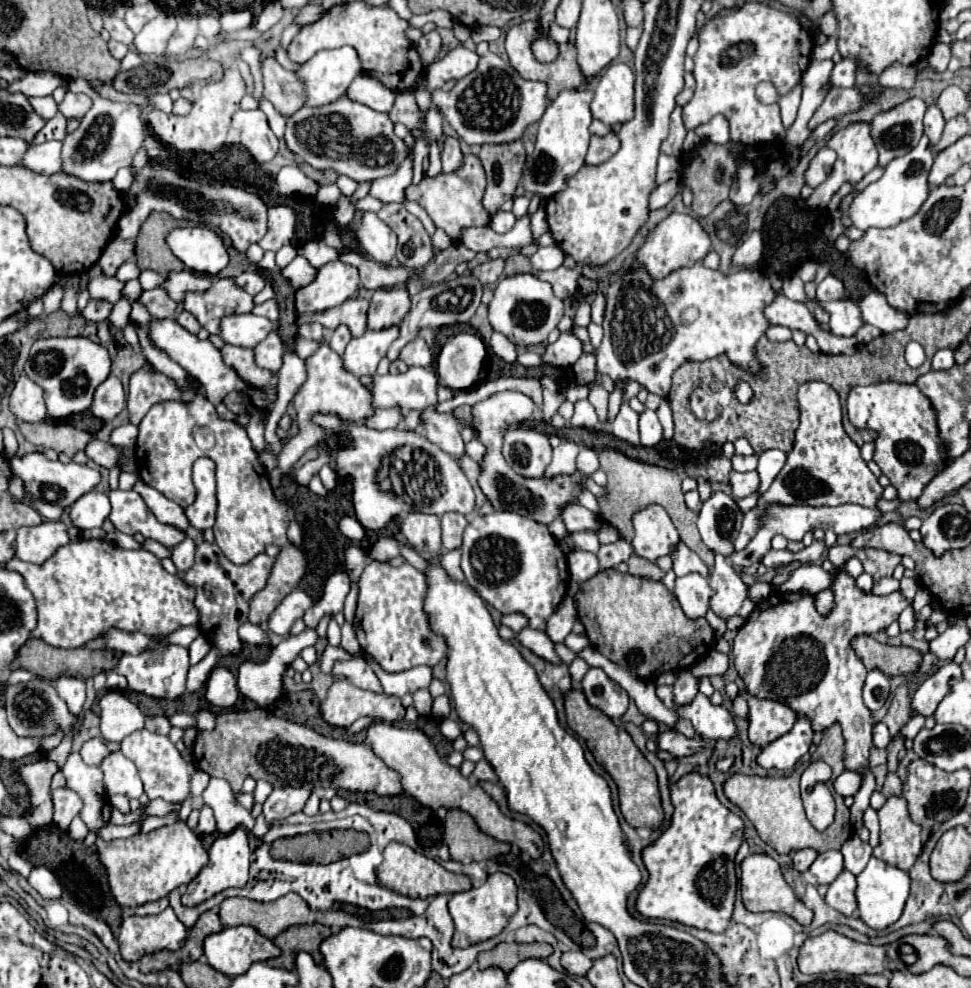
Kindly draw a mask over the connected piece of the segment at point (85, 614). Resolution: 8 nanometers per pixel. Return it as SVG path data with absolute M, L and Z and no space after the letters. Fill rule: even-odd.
M79 539L59 547L43 565L25 563L13 557L5 567L23 575L25 585L31 589L37 603L37 627L33 629L33 637L43 639L51 647L83 647L109 627L139 631L145 635L167 635L185 625L199 623L199 613L193 605L193 589L185 587L181 577L169 575L161 561L145 549L121 549L105 539Z

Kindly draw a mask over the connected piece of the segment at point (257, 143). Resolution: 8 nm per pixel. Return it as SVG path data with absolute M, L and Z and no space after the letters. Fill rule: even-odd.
M261 109L237 111L233 117L233 125L239 129L241 143L249 149L257 163L267 163L277 155L279 141Z

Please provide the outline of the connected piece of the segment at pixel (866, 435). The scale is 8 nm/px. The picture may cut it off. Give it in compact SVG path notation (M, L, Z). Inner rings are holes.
M843 419L843 425L845 425L845 431L847 435L857 443L857 445L863 445L867 441L875 441L877 439L877 431L869 431L869 429L857 429L849 423L849 419Z

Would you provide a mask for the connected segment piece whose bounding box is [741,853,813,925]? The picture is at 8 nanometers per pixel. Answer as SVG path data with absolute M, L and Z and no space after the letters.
M765 853L749 855L741 861L741 897L743 897L745 907L753 913L777 911L777 913L785 913L785 915L797 919L801 925L809 925L811 919L813 919L813 913L797 899L793 889L783 879L779 863Z

